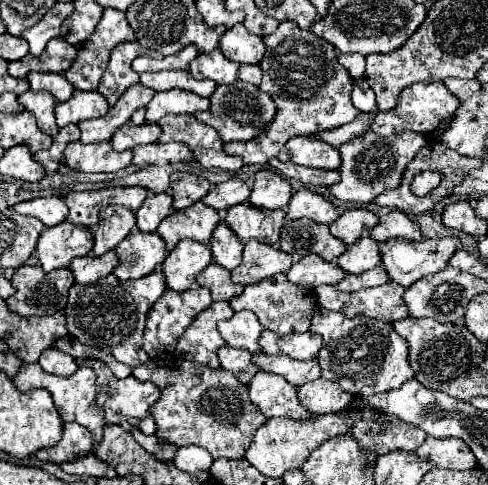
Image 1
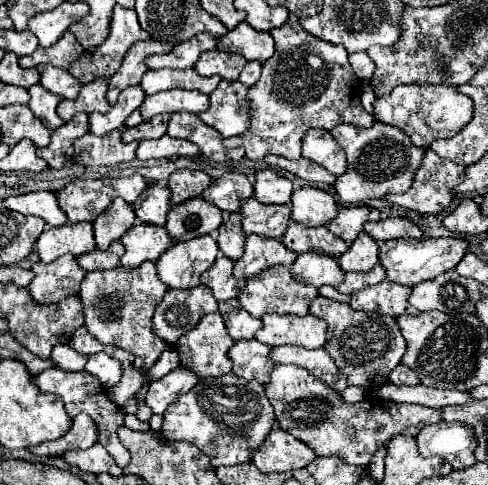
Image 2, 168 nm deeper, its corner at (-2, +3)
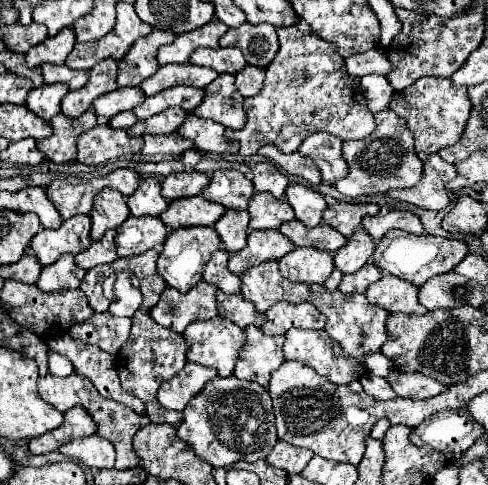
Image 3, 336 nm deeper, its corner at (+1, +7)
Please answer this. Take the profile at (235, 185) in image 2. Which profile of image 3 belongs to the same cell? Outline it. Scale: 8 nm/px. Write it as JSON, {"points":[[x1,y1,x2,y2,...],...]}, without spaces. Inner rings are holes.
{"points":[[238,170,214,172,210,184,202,190,202,196,212,202,220,202,224,208,246,210,248,200,254,194,254,184]]}

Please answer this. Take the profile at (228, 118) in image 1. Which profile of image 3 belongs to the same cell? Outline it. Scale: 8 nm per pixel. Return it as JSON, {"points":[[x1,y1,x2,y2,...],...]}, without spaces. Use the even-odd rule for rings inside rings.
{"points":[[220,74,214,82,204,88,204,100,194,110,200,118,210,118,220,122,226,128,240,130,246,124,246,116,242,110,242,96,234,86,234,76]]}

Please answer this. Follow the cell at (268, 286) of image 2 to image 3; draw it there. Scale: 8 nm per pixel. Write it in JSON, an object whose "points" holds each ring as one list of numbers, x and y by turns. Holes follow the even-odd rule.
{"points":[[262,262,260,266,240,274,242,278,242,296,250,300,256,312,266,312,276,302,306,302,308,284,290,282,280,274,278,262]]}

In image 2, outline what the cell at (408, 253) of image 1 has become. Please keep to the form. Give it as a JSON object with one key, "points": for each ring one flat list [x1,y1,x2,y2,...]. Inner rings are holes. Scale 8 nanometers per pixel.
{"points":[[425,238,425,240,387,240,379,244,379,264,385,268,391,282,413,288,419,282,431,280,437,274,443,274,455,268,467,254,469,242,463,238]]}

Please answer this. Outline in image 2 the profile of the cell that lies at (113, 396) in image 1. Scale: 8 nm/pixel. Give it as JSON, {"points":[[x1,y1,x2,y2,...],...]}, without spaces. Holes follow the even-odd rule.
{"points":[[179,366,171,370,167,376,163,376,161,380,155,380,149,384,145,402,155,414,163,414,167,406,175,402,183,392,189,392,199,382,199,378,201,376,197,376,195,372]]}

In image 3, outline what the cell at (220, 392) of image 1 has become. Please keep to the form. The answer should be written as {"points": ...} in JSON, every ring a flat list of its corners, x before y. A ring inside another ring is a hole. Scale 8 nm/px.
{"points":[[234,374,228,378,216,376,206,382,182,410,182,422,174,428,176,436,190,444,200,460,206,460,214,468,226,468,240,460,256,462,268,456,272,444,278,440,268,390,256,382,240,380]]}

